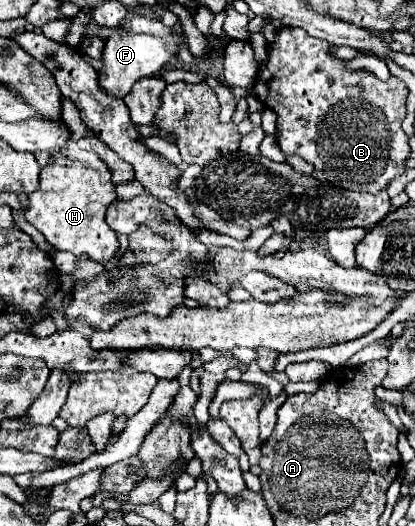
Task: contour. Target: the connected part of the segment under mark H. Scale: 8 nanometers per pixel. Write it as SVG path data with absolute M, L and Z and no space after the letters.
M61 96L61 108L61 116L69 126L71 138L61 150L49 154L51 162L41 168L39 188L29 194L31 204L29 210L25 210L25 218L45 236L45 240L55 250L67 250L75 256L87 254L93 260L103 262L113 258L119 248L117 234L105 222L105 210L117 198L115 186L103 160L95 152L85 152L77 146L77 140L94 136L93 131L81 122L77 106Z

